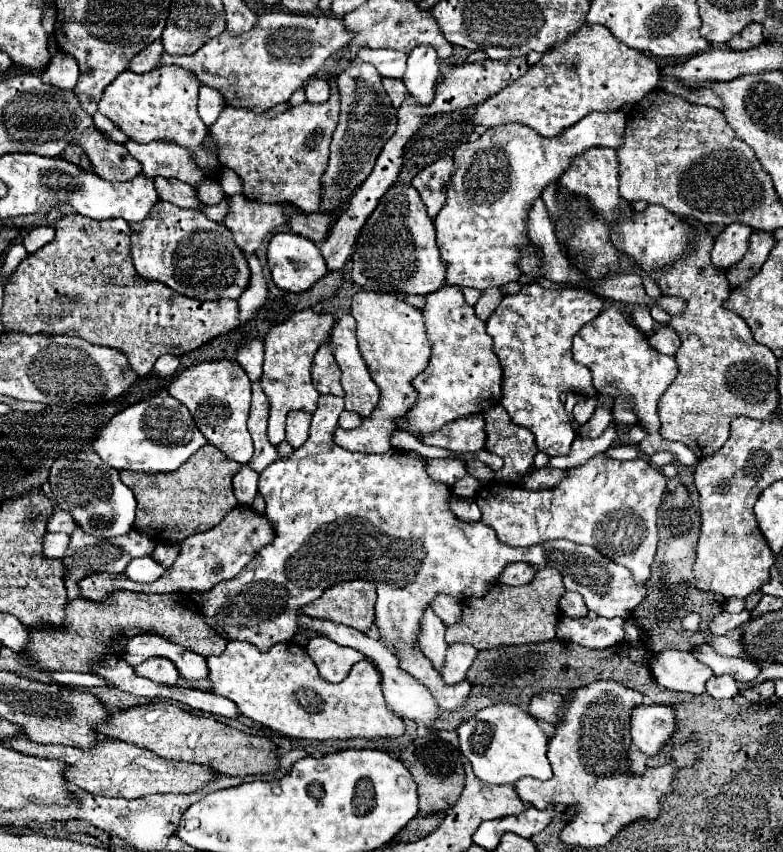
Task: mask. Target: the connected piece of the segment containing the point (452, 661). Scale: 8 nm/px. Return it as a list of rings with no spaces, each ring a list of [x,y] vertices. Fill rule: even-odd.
[[[459,643],[449,645],[447,657],[445,657],[445,667],[441,671],[443,679],[447,683],[459,683],[461,679],[465,679],[465,673],[471,667],[475,655],[477,655],[477,651],[471,645],[459,645]]]

